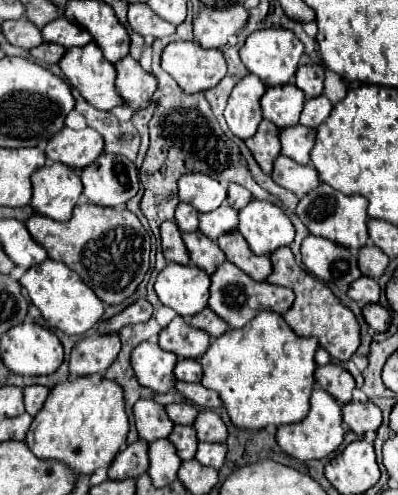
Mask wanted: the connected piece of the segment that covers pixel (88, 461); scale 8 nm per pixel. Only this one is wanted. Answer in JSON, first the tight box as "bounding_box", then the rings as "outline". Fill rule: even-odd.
{"bounding_box":[26,376,130,474],"outline":[[[78,376],[56,384],[40,414],[34,418],[30,432],[26,434],[28,448],[38,458],[62,460],[76,472],[92,474],[100,466],[108,466],[114,456],[126,446],[130,430],[122,386],[102,378],[98,384],[90,376]]]}

